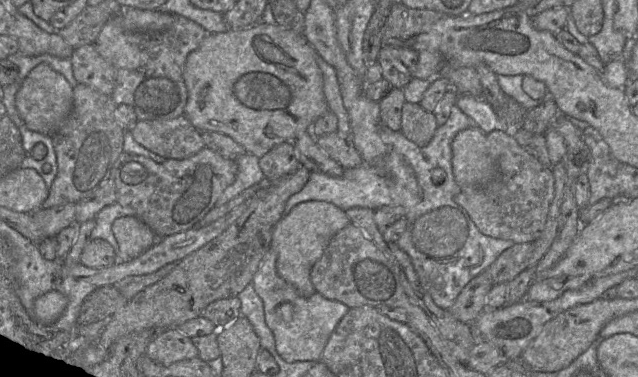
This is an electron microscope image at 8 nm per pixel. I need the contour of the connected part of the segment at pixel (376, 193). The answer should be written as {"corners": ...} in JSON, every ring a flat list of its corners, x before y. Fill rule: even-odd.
{"corners":[[456,105,452,106,448,120,437,127,431,141,422,147,408,140,401,132,392,131,385,125,381,125,380,136,387,145,388,151,378,164,362,163,357,167,345,169,341,177,311,172,304,187,287,200,282,216,287,216,296,205,307,201,330,203,344,212,357,207,376,210,385,206,402,206,405,209,407,226,395,243,410,257,421,287,431,296,433,302,441,309,449,310,463,288,474,277,488,269,505,250,515,245,510,240,482,234,467,211,454,200,461,191,461,187,453,175,452,142,460,131,472,127,476,127,475,122],[435,168,445,171,444,179,438,183,432,180,432,171]]}

